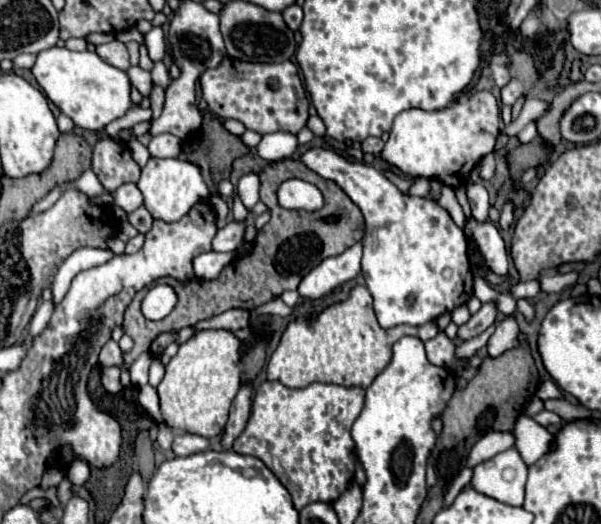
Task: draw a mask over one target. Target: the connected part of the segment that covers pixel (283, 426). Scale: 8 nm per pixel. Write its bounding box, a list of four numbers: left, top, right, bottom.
[233,381,365,507]

